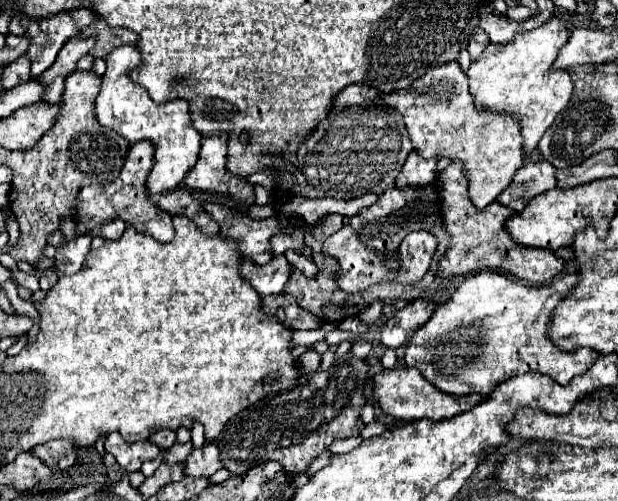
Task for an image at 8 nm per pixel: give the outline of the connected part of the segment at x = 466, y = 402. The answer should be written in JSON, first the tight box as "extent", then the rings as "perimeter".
{"extent":[374,368,472,422],"perimeter":[[[416,368],[378,372],[374,376],[374,398],[378,400],[382,410],[394,418],[400,418],[400,420],[430,418],[436,422],[462,414],[462,410],[470,410],[470,402],[472,402],[472,396],[452,396],[452,394],[440,392],[436,386],[424,380]]]}

